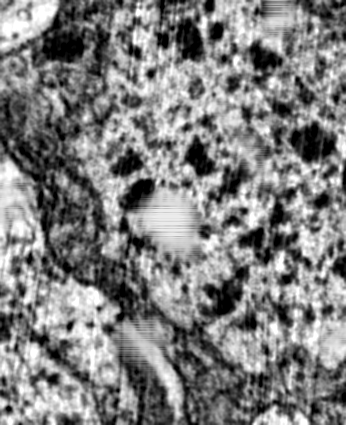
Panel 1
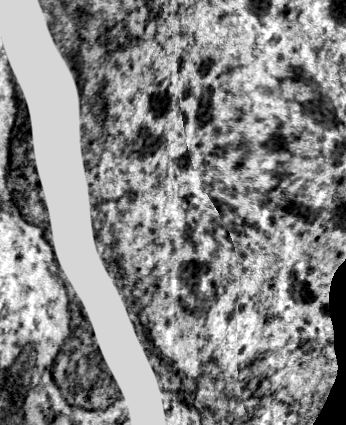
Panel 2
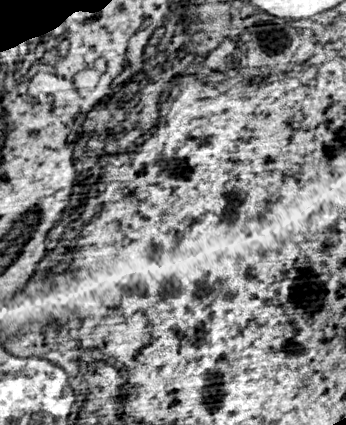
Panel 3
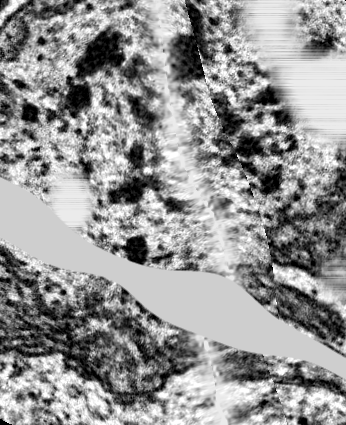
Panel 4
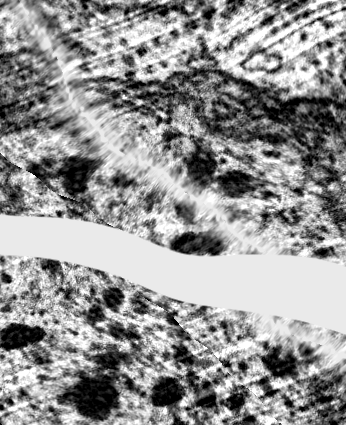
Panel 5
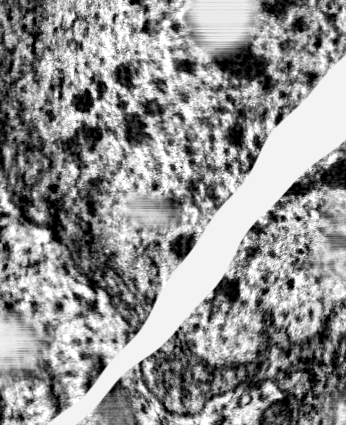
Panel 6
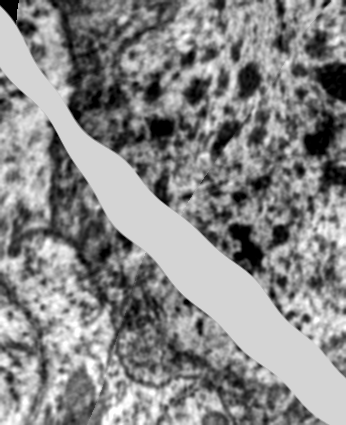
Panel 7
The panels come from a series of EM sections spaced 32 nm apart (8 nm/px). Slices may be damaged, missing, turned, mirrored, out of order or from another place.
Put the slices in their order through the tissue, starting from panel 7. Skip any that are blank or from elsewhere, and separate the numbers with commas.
7, 6, 2, 5, 1, 3, 4

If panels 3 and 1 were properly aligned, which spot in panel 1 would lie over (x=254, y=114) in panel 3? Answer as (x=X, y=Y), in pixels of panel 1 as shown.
(x=130, y=106)

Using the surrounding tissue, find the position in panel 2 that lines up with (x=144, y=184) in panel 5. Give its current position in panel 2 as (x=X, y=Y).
(x=181, y=213)

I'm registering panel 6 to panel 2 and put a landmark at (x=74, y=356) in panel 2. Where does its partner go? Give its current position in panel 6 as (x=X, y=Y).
(x=157, y=361)

